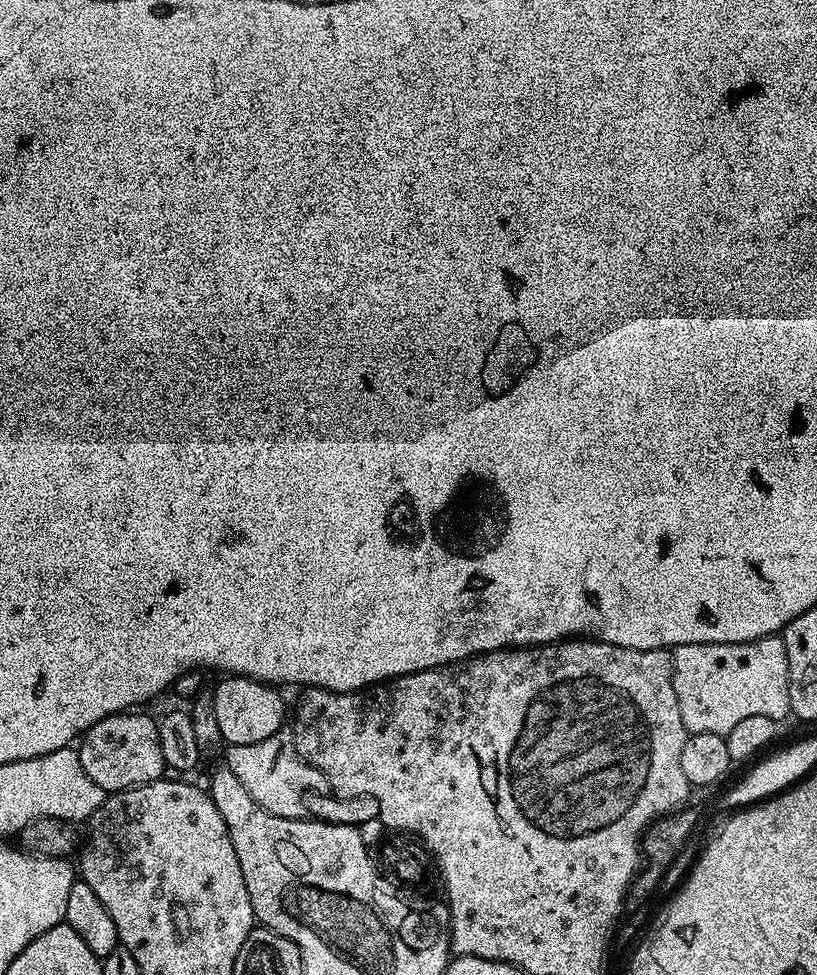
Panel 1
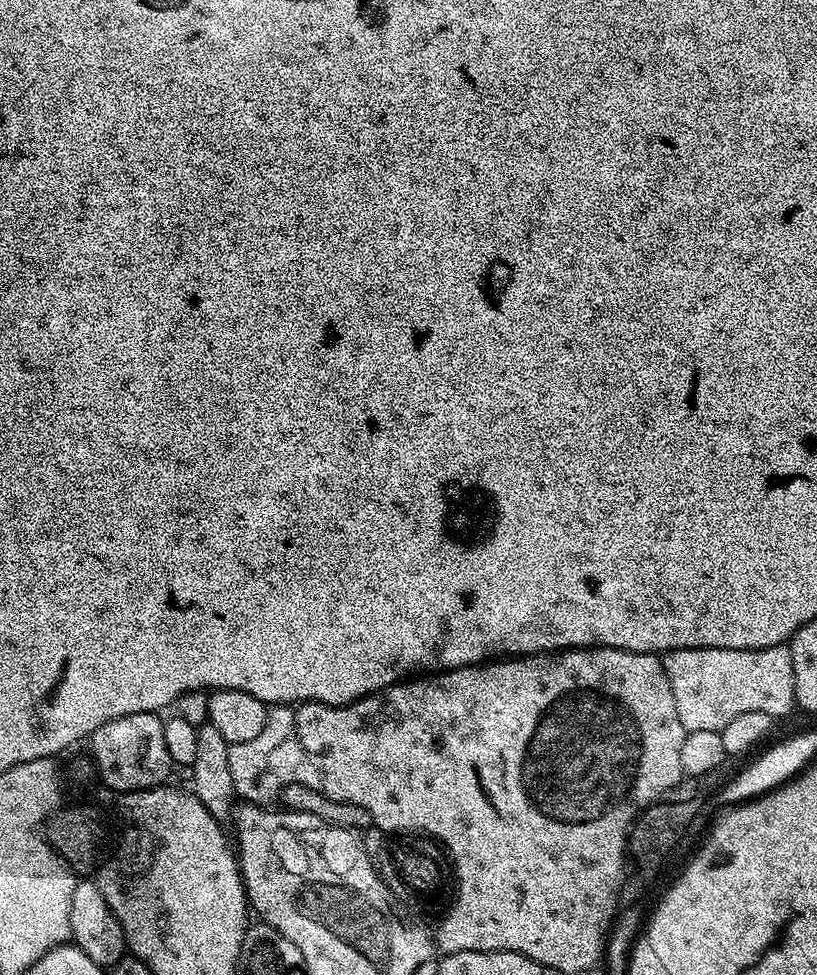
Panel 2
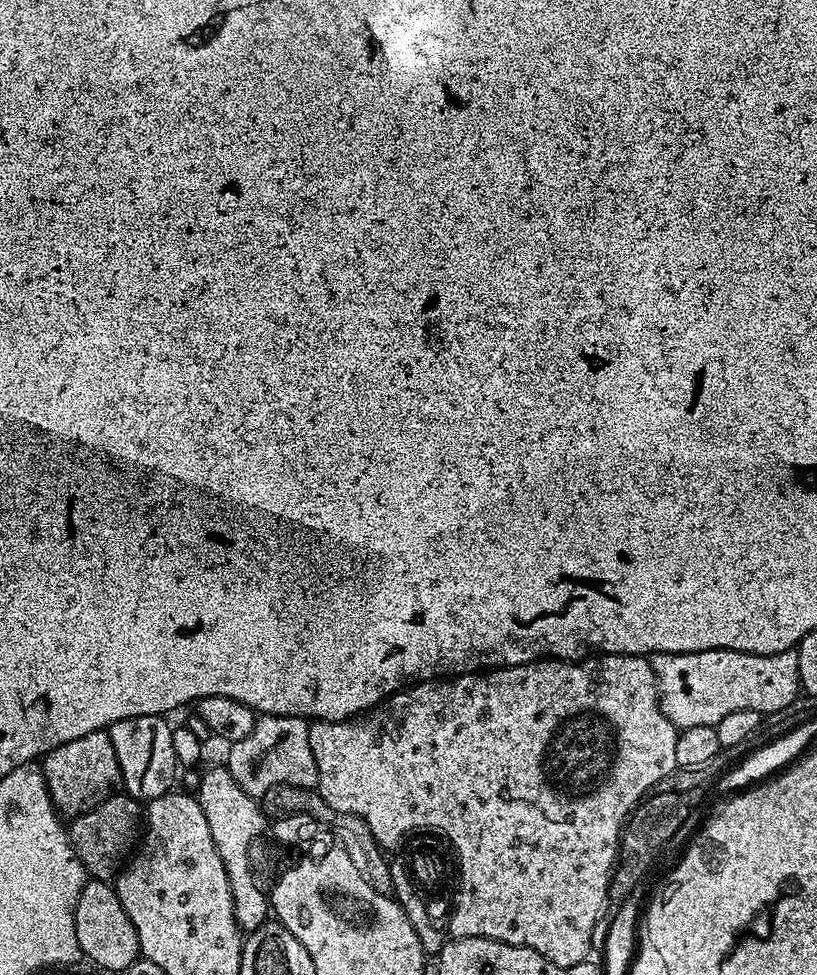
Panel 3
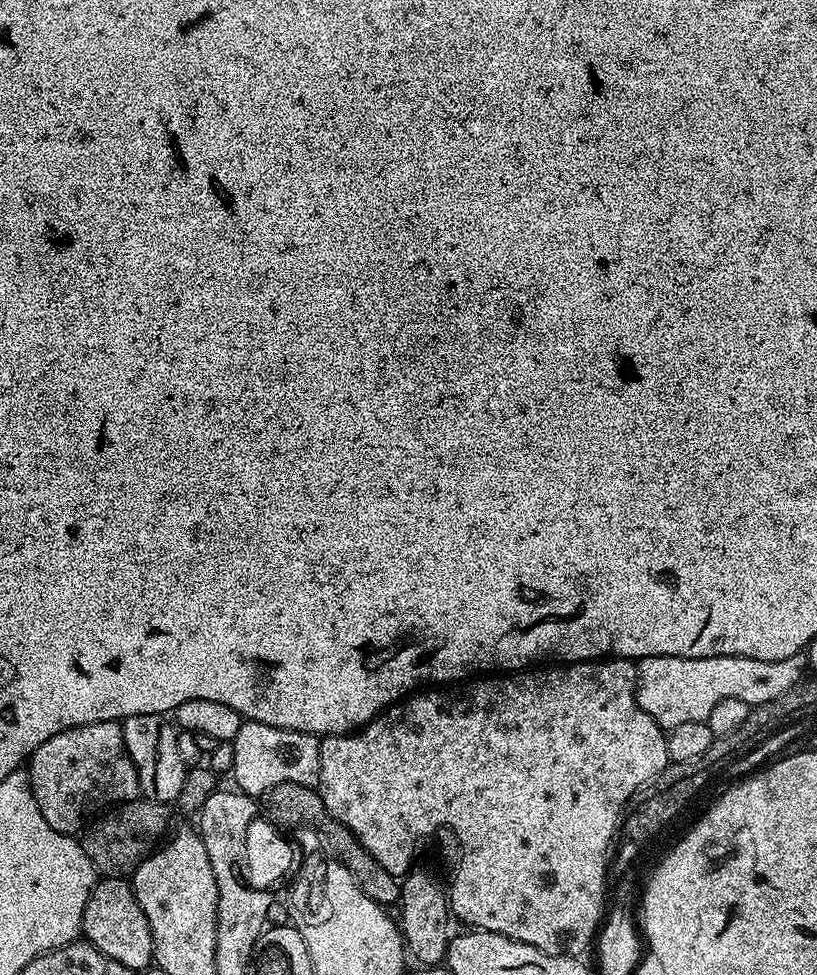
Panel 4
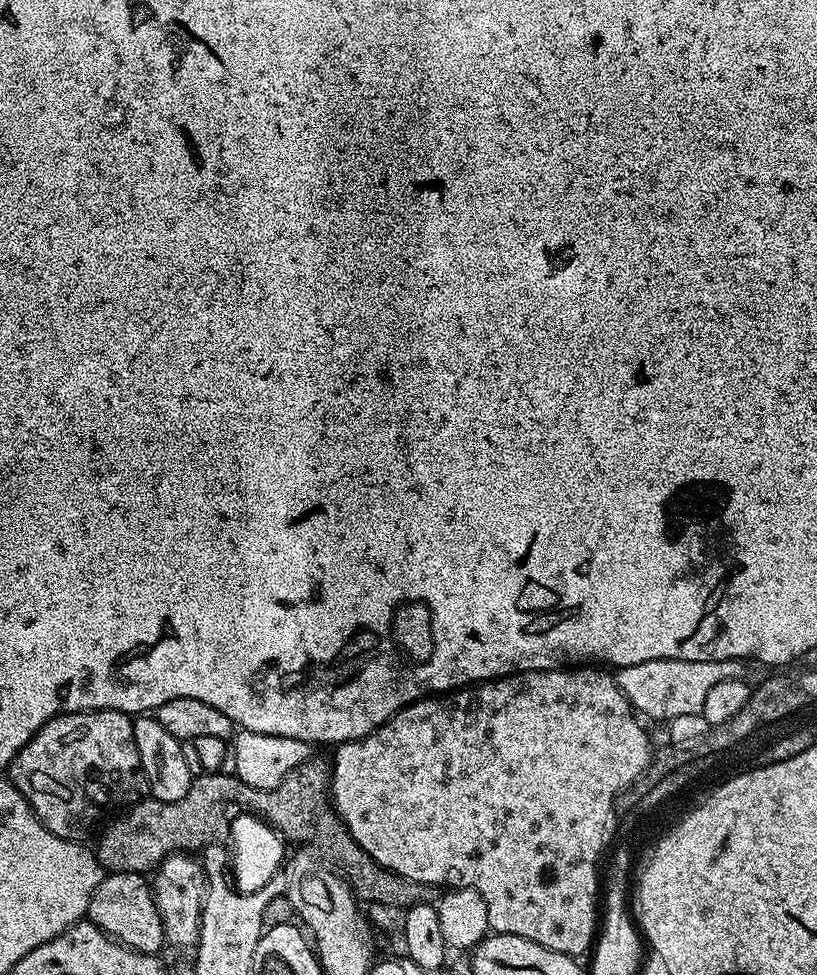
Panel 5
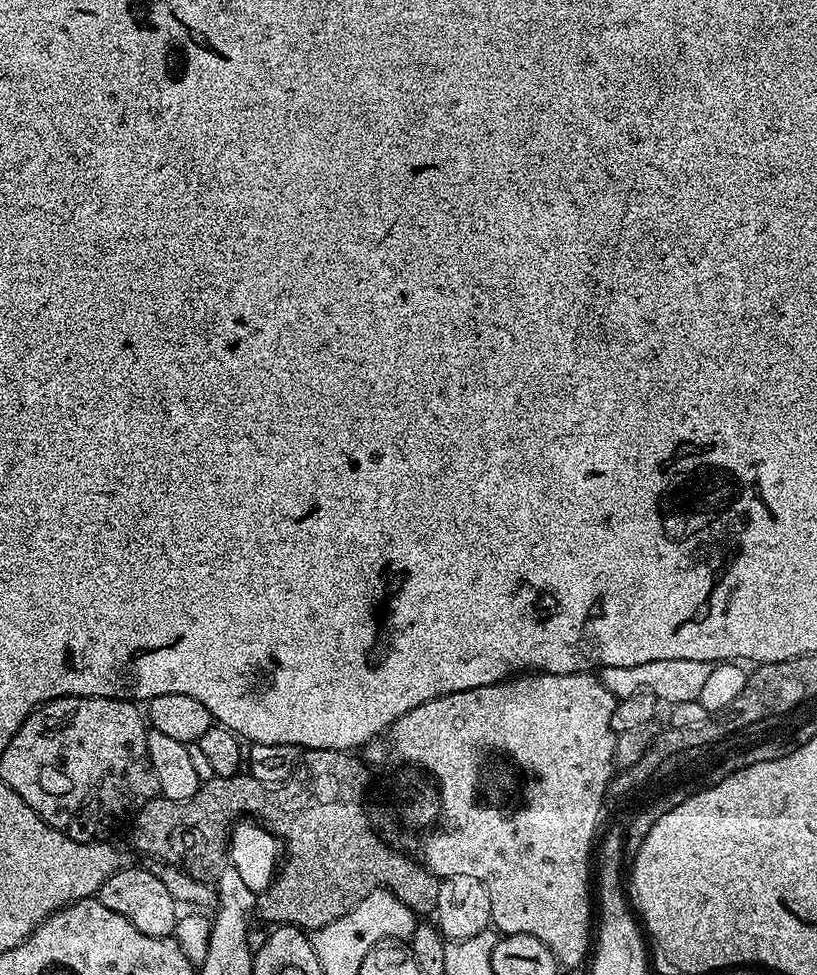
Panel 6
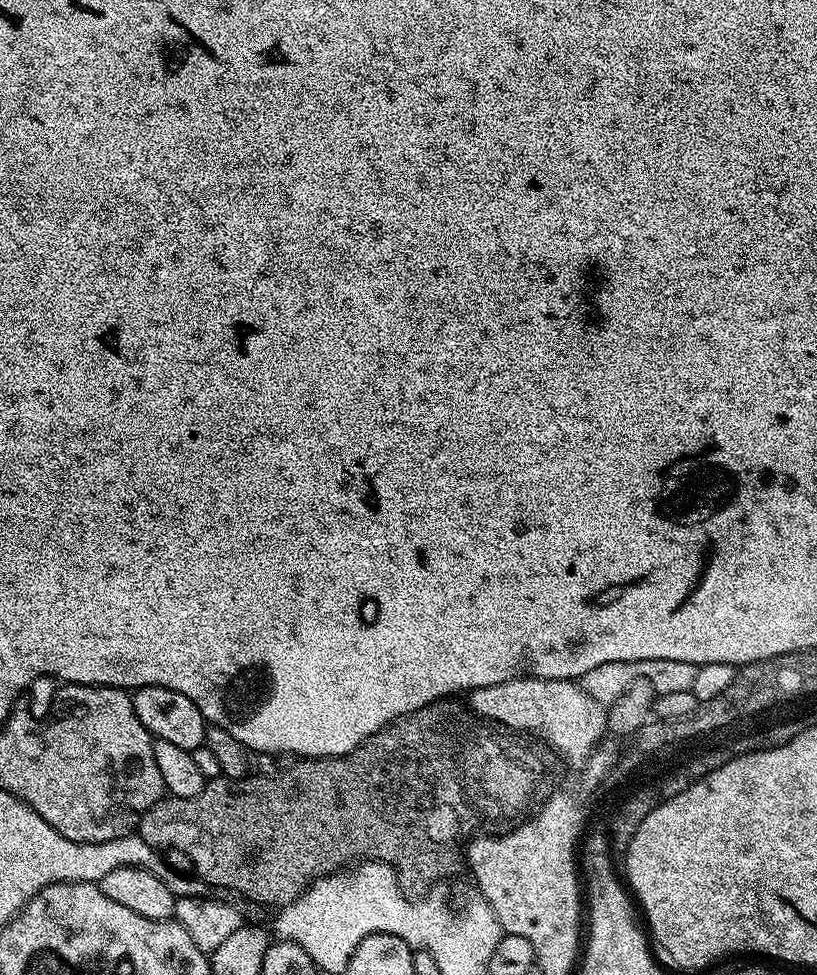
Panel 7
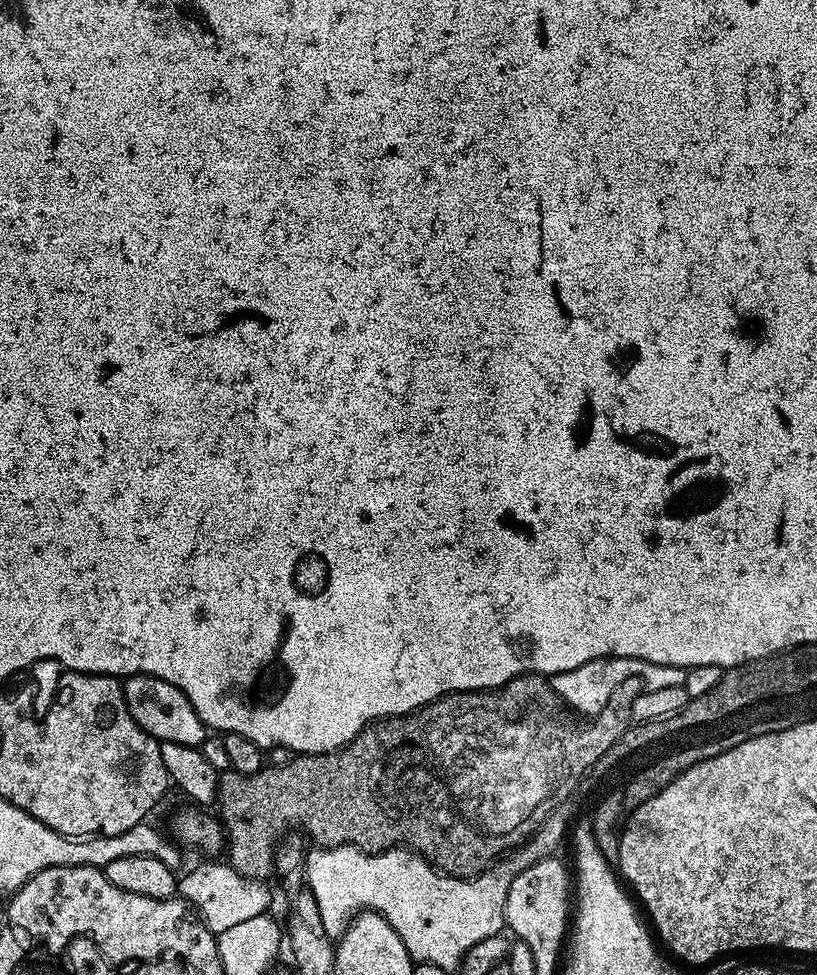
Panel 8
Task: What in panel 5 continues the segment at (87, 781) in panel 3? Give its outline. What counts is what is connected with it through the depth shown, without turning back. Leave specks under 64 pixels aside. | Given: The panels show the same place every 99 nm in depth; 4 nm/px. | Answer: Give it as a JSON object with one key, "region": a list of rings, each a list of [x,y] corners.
{"region":[[[118,710],[66,712],[47,720],[34,738],[30,738],[30,742],[18,750],[12,765],[8,767],[7,779],[26,798],[32,813],[55,836],[79,841],[84,838],[80,836],[86,835],[99,820],[107,821],[113,814],[139,804],[149,795],[148,780],[144,777],[142,762],[138,758],[138,746],[134,746],[132,721],[129,713]]]}

